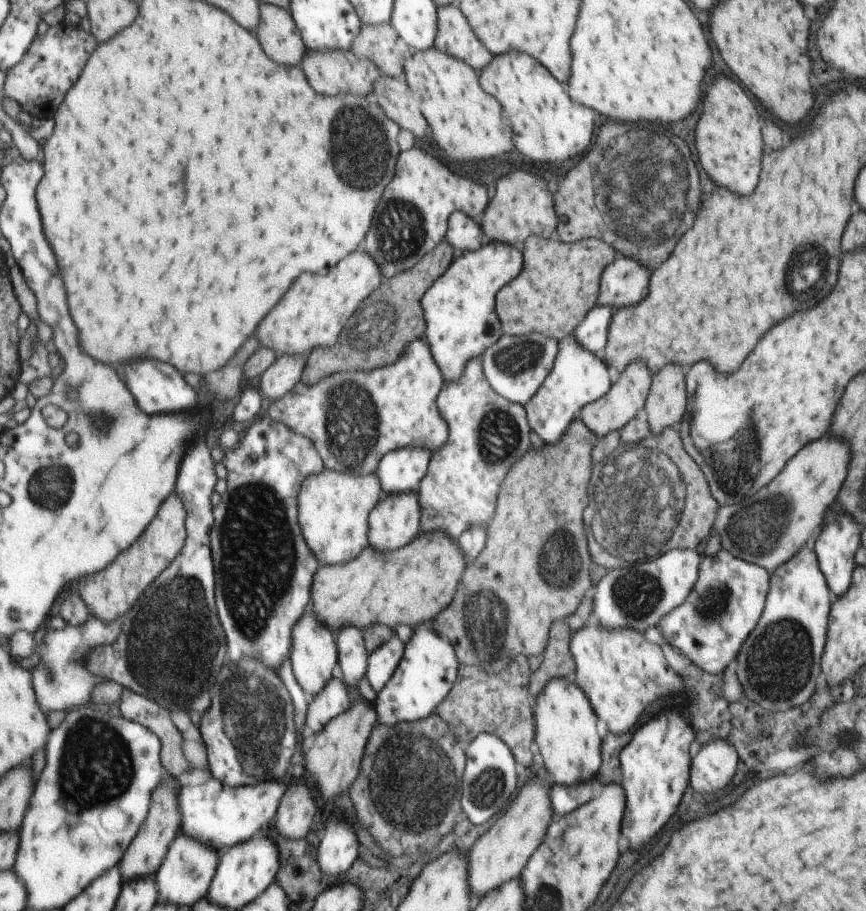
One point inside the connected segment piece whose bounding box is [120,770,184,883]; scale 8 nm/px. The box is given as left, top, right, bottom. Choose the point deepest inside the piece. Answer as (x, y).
(144, 857)

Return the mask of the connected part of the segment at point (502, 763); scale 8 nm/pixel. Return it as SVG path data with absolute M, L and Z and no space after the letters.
M481 732L469 742L469 750L465 750L464 780L461 784L461 810L467 820L474 825L482 825L503 813L515 792L517 772L515 762L506 744L489 732Z

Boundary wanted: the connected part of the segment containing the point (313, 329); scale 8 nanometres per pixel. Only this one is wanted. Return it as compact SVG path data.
M353 252L353 256L345 256L345 260L341 260L341 264L337 264L337 268L329 276L301 276L301 280L297 280L297 284L293 284L293 288L289 290L289 296L285 296L285 300L281 300L281 304L261 322L257 334L259 342L267 348L273 348L277 357L285 354L310 354L319 346L333 348L340 340L348 319L382 283L383 276L377 268L381 270L376 261L373 262L369 256L365 256L365 252Z

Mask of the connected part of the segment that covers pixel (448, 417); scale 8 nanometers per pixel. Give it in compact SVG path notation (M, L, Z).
M479 358L465 364L464 372L455 382L445 382L436 398L437 410L448 425L448 438L442 448L435 449L428 460L425 474L420 478L417 497L420 500L420 532L439 530L449 538L458 536L469 526L483 526L495 508L495 496L503 478L497 478L497 470L503 474L517 462L529 448L527 410L517 403L505 400L489 386L483 376Z

